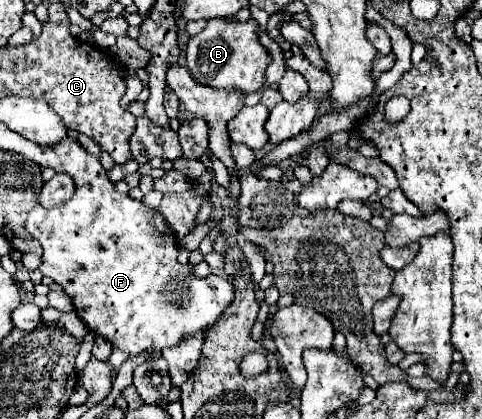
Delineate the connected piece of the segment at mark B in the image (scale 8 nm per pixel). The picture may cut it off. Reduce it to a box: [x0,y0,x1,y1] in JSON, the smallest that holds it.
[185,17,271,91]

